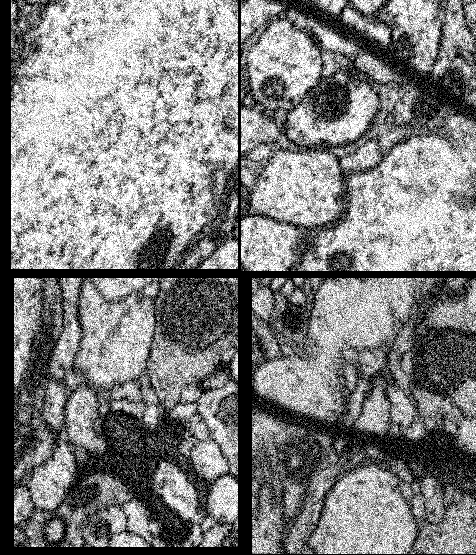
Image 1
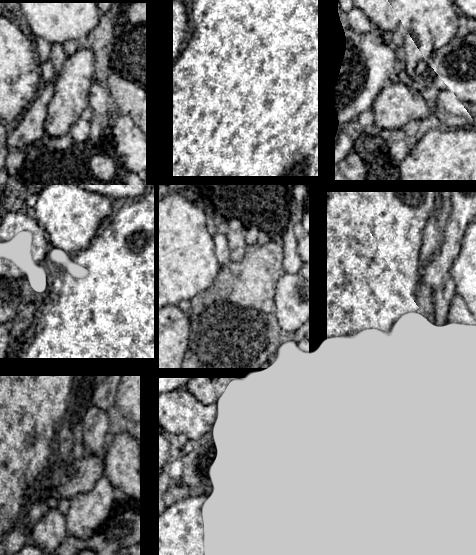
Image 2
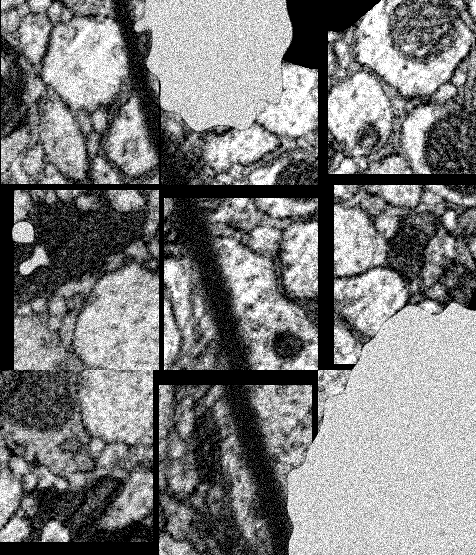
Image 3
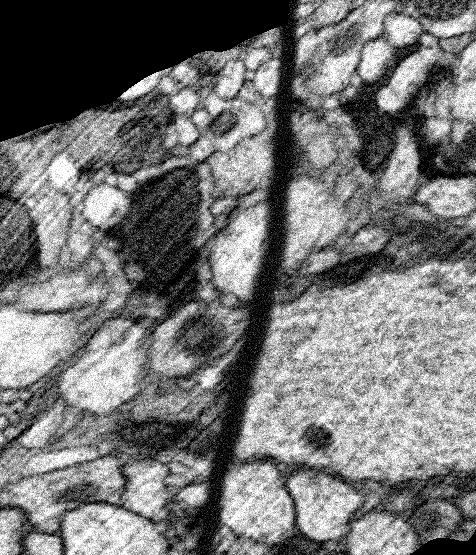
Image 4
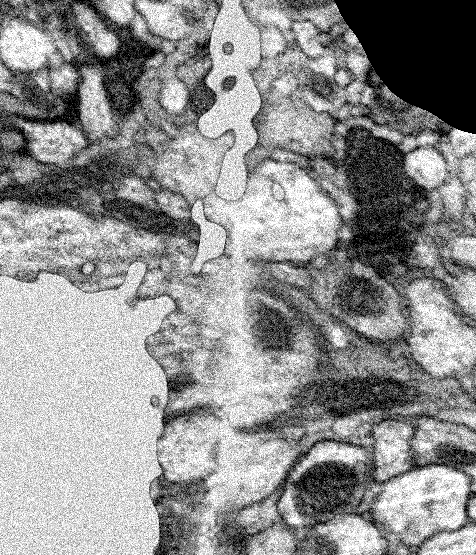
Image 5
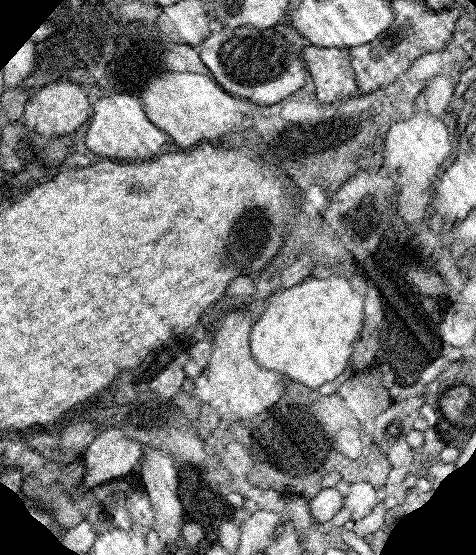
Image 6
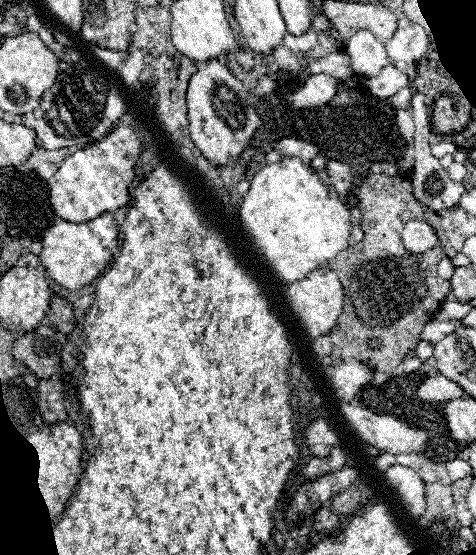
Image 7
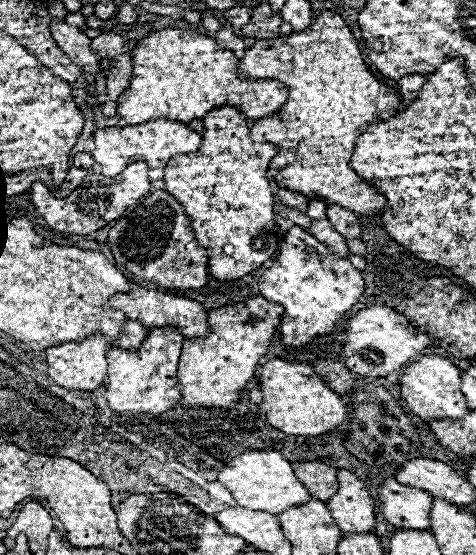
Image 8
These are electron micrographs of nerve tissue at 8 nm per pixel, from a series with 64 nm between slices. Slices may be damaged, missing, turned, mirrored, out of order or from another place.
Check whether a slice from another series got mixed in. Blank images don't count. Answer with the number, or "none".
8

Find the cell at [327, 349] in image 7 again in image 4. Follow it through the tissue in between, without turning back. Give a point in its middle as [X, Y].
[345, 186]

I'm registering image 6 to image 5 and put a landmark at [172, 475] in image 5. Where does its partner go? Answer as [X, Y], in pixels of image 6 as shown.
[100, 106]

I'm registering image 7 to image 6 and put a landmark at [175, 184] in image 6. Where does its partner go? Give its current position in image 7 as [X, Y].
[157, 227]

